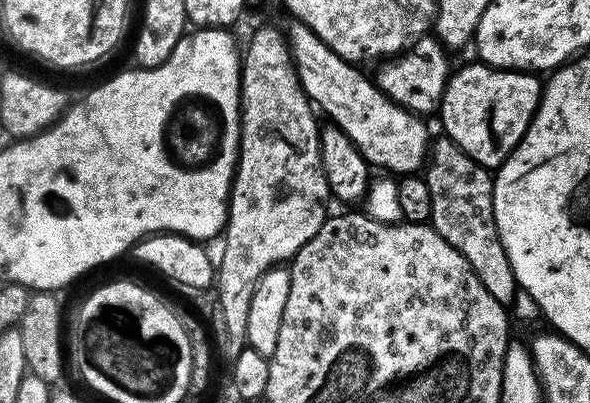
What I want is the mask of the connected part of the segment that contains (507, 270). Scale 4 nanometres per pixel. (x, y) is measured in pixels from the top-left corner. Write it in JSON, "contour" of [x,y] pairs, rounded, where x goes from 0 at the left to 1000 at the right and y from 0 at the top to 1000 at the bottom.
{"contour":[[[756,335],[729,352],[720,402],[720,437],[727,454],[727,486],[734,491],[734,524],[727,551],[731,566],[761,603],[761,613],[775,613],[788,643],[795,643],[795,663],[802,663],[802,682],[815,692],[815,705],[842,752],[864,759],[873,727],[881,720],[876,692],[869,682],[869,660],[863,653],[863,633],[856,633],[849,583],[842,573],[842,543],[836,533],[836,464],[839,444],[834,422],[825,419],[808,395],[788,385],[775,355]]]}

